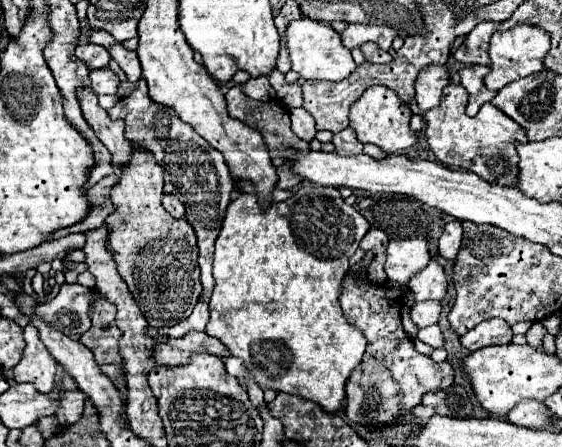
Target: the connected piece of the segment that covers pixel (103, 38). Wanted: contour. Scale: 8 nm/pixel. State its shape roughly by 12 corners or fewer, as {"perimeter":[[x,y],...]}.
{"perimeter":[[90,28],[88,42],[109,48],[115,42],[109,32]]}

